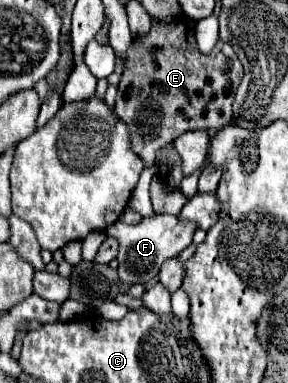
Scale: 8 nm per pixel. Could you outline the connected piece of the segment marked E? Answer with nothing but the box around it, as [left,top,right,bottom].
[116,17,242,167]

